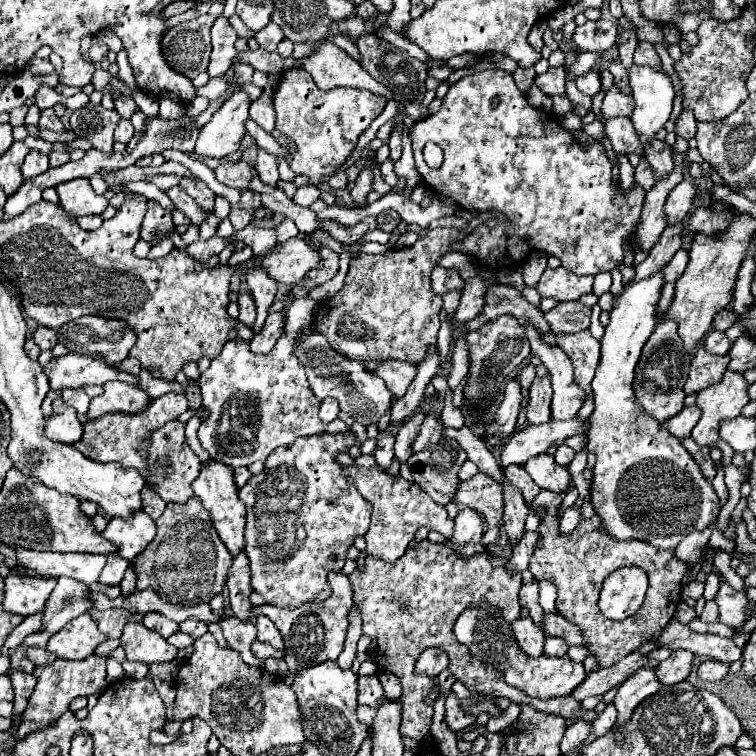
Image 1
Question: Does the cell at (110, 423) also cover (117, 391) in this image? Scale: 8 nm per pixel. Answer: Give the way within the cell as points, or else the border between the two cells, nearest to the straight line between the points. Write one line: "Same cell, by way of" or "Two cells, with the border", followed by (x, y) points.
Two cells, with the border (90, 420), (96, 420), (105, 414), (121, 413), (133, 415), (139, 413), (147, 409), (152, 399)

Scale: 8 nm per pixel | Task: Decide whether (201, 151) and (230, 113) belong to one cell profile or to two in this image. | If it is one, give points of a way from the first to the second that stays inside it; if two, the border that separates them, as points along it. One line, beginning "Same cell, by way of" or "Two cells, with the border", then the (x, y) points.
Same cell, by way of (215, 132)

